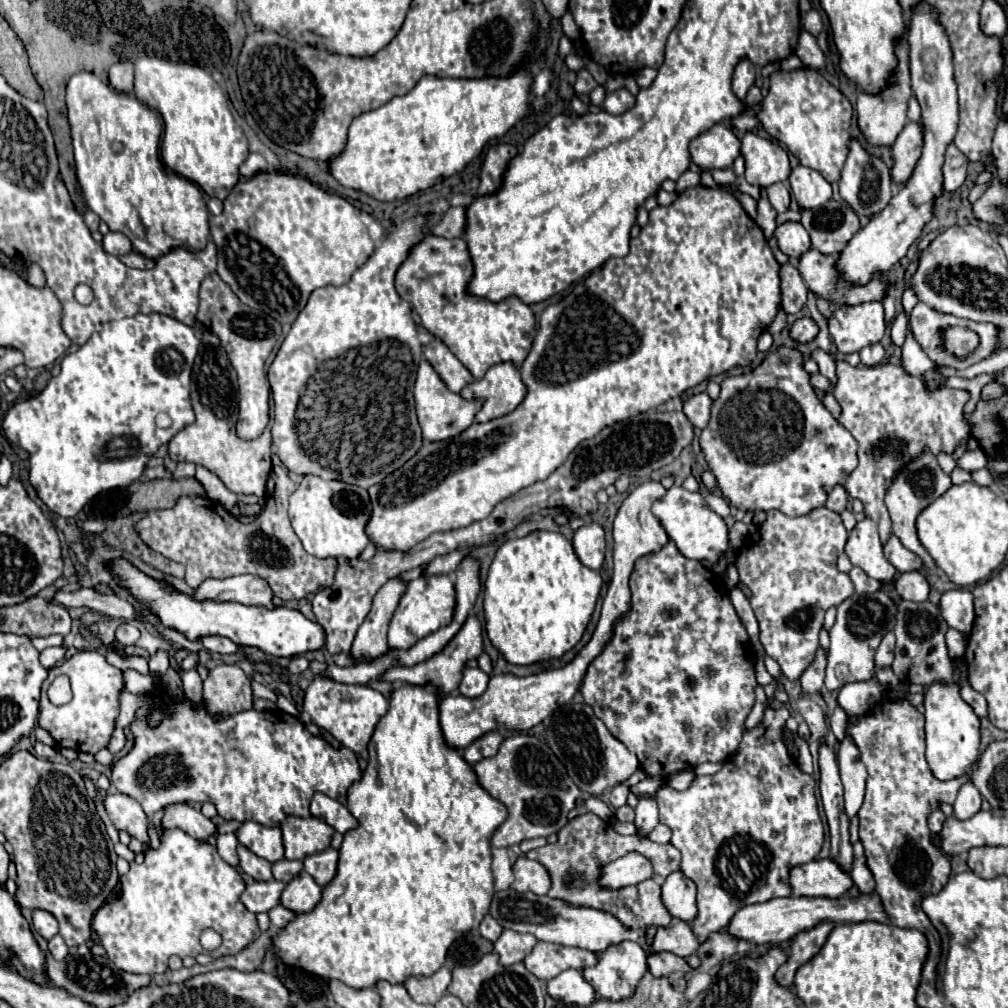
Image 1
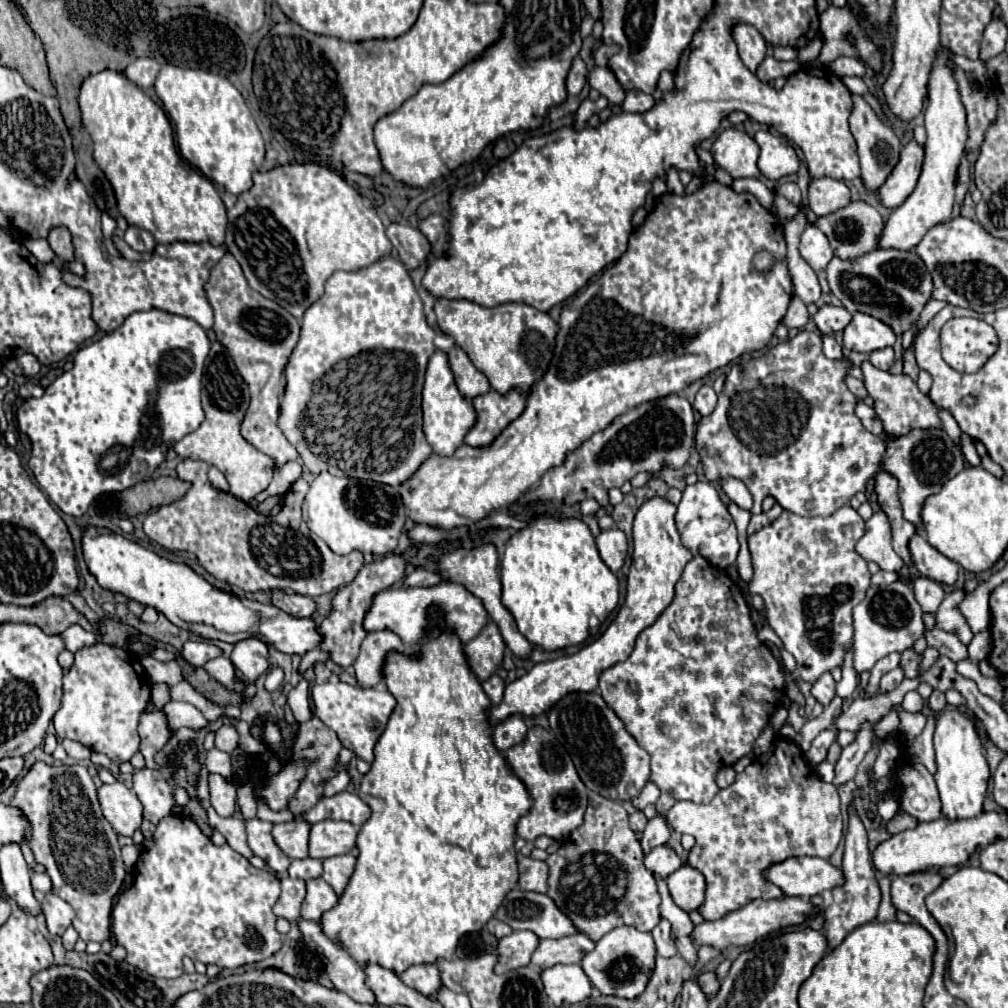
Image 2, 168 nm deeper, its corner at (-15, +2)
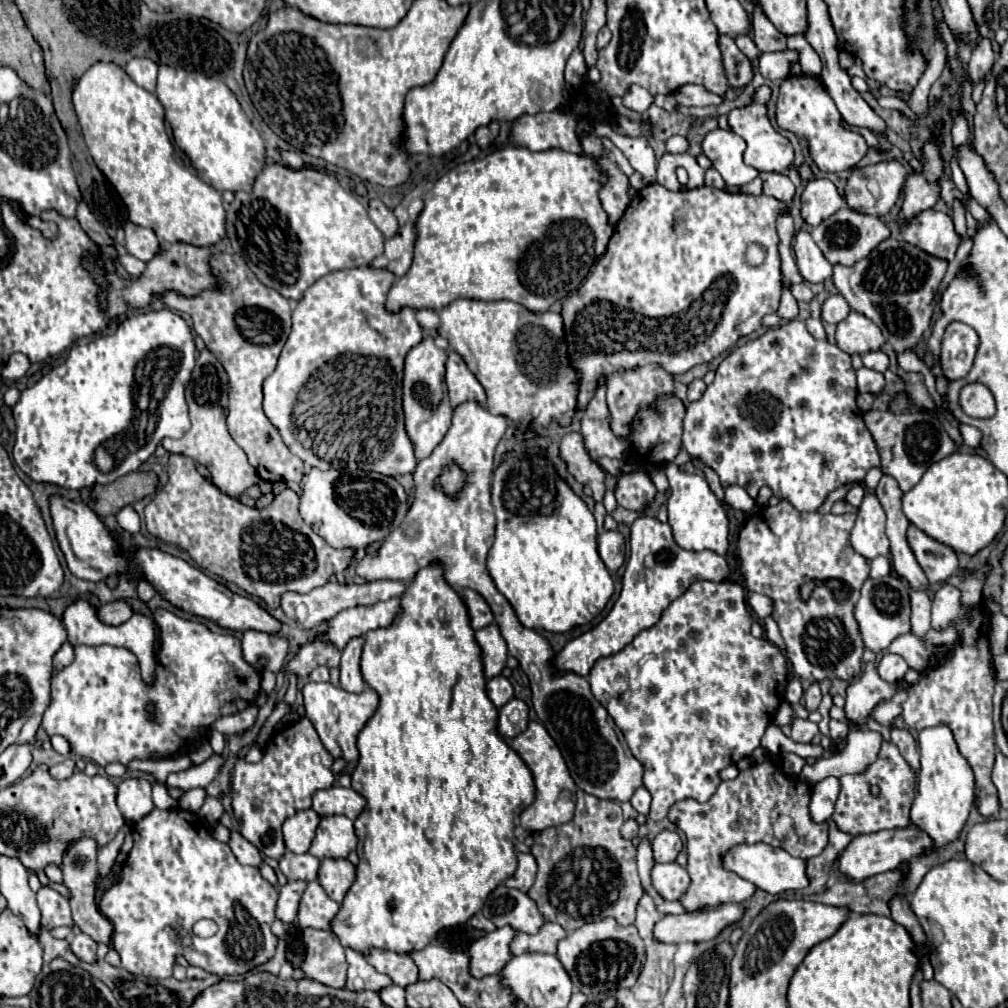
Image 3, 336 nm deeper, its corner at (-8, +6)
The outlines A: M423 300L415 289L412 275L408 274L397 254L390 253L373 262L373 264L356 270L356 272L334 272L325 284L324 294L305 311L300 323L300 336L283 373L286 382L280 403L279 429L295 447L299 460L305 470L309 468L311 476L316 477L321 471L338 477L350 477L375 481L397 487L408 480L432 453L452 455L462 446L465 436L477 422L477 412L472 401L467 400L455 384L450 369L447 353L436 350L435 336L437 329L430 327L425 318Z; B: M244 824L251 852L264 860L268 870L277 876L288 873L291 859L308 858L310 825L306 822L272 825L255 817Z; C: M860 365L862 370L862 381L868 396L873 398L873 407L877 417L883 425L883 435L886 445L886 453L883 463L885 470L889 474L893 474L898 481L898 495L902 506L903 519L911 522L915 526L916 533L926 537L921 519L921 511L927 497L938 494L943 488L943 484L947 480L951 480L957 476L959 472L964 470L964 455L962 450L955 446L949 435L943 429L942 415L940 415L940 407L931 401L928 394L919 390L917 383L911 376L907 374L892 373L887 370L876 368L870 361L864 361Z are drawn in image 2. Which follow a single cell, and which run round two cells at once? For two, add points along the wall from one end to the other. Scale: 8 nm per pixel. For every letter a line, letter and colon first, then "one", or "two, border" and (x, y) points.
A: two, border (436, 350), (426, 364), (421, 390), (422, 429), (426, 441), (434, 452)
B: two, border (272, 825), (270, 834), (274, 843), (290, 859)
C: two, border (942, 429), (916, 428), (912, 429), (905, 436), (885, 441)

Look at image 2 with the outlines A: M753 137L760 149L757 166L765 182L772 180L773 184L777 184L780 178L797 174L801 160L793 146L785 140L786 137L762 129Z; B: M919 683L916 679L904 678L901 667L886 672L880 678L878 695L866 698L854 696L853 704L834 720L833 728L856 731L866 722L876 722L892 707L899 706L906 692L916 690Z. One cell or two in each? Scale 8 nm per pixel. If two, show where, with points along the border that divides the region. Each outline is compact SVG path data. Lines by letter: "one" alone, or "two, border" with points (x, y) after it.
A: one
B: two, border (904, 679), (891, 691), (878, 695)

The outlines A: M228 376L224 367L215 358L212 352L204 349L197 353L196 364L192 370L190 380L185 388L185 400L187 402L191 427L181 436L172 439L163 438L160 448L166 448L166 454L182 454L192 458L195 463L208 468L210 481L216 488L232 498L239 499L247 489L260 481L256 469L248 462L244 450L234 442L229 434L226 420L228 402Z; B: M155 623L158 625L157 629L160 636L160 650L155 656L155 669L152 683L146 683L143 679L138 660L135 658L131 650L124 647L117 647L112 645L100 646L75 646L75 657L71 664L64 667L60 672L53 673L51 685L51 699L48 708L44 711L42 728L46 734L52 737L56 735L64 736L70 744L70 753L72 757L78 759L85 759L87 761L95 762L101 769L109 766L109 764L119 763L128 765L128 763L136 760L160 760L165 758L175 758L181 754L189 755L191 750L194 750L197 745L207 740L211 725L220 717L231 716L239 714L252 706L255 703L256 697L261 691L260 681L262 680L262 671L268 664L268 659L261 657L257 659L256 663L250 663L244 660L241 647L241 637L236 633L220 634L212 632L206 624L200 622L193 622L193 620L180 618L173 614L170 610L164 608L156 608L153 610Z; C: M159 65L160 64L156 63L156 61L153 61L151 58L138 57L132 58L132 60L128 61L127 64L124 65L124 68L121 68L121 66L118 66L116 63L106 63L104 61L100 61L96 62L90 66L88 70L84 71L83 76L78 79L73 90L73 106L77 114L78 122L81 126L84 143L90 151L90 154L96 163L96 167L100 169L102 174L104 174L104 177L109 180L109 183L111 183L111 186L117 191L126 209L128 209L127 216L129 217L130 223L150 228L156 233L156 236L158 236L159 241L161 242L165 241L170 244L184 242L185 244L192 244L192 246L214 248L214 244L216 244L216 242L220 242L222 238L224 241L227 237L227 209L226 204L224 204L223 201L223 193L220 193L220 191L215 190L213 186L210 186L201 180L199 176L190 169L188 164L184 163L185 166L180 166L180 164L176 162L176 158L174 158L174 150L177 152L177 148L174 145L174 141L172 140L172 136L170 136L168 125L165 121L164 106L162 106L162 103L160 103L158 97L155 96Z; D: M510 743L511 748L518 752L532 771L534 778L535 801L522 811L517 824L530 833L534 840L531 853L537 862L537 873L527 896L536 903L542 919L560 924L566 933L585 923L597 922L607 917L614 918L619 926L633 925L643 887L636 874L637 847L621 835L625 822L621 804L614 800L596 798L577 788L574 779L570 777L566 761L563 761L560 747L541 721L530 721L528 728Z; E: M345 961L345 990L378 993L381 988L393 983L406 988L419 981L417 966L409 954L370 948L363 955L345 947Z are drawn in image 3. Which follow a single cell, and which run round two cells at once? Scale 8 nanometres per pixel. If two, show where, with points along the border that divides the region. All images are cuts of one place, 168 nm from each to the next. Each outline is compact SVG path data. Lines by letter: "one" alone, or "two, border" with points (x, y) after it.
A: one
B: one
C: two, border (124, 68), (139, 85), (154, 93)
D: two, border (578, 788), (573, 814), (568, 821), (544, 829), (534, 830), (530, 834)
E: two, border (364, 955), (363, 957), (377, 971), (384, 973), (393, 982)

